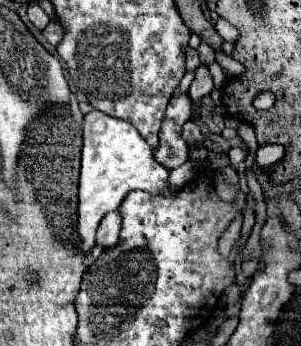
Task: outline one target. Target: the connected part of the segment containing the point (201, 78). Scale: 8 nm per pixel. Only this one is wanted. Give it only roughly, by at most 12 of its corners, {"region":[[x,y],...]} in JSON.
{"region":[[196,68],[190,98],[198,104],[202,96],[214,92],[210,70]]}

